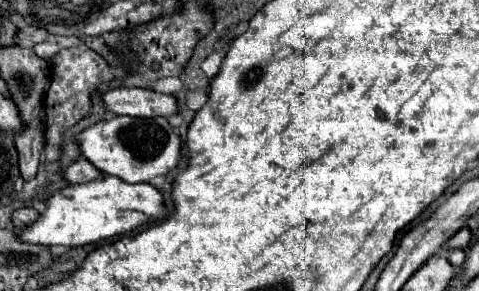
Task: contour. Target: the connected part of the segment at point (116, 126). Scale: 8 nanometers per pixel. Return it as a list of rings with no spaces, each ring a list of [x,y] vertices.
[[[115,117],[109,121],[101,121],[93,127],[87,127],[79,133],[77,143],[81,145],[81,153],[89,159],[97,169],[107,175],[115,175],[127,183],[143,183],[153,177],[167,175],[181,161],[181,145],[183,141],[173,131],[165,117],[155,119],[135,119],[135,117]]]

